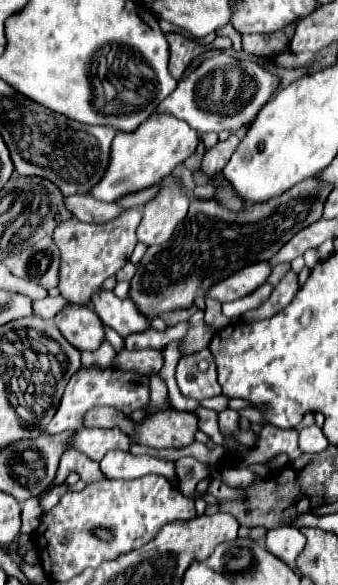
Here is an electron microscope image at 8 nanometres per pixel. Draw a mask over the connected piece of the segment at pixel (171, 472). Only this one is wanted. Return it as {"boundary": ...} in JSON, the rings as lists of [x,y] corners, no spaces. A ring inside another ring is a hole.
{"boundary":[[[108,451],[100,461],[100,469],[108,479],[136,479],[142,475],[162,475],[174,485],[178,483],[176,463],[150,455],[132,455],[128,451]]]}

